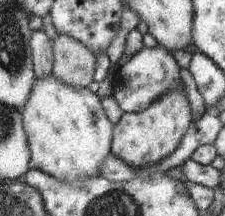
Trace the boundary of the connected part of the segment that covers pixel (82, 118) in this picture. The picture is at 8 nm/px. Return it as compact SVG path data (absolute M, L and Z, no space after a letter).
M54 76L35 79L31 96L22 110L22 121L30 150L30 168L39 169L61 182L75 185L83 179L99 177L102 162L110 155L114 124L107 118L100 98L88 87L83 90L59 82Z

